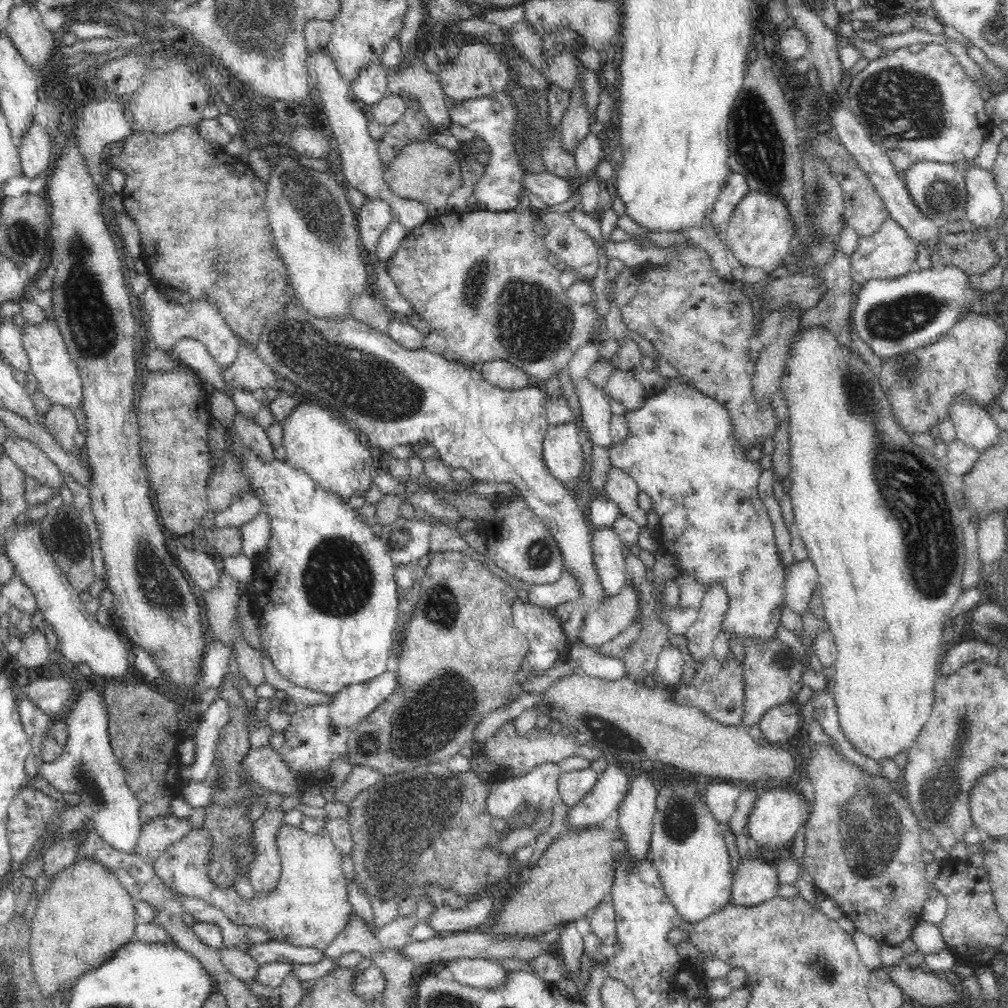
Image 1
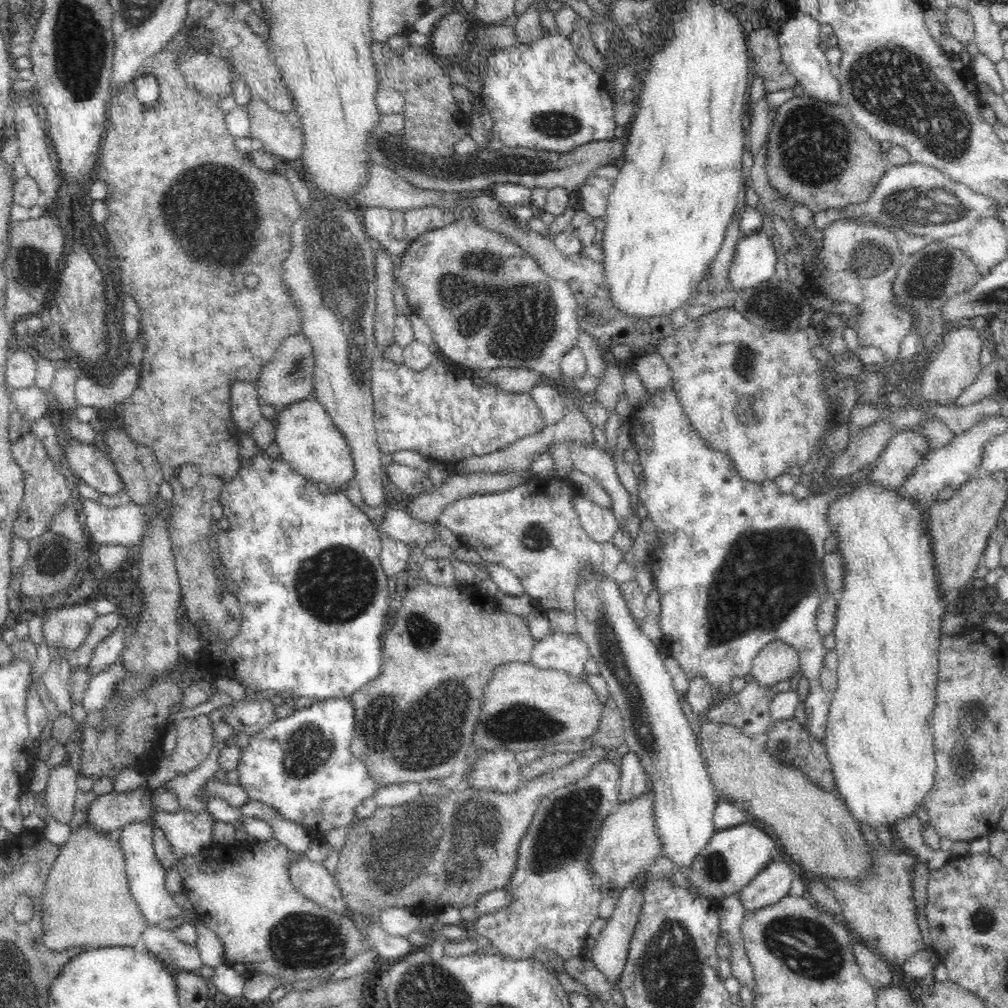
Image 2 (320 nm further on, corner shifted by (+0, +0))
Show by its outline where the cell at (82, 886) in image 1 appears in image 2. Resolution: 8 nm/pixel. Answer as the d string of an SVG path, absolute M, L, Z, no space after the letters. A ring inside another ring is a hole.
M88 822L72 830L69 839L59 848L44 884L41 911L43 943L56 952L73 946L84 947L85 950L106 946L140 947L142 934L148 927L130 892L126 859L120 843L112 840L108 833L96 831Z

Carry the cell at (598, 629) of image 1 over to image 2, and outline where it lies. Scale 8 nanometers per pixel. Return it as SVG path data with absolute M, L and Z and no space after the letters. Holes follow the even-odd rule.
M551 633L534 642L530 664L585 679L585 663L590 656L588 646L579 634Z

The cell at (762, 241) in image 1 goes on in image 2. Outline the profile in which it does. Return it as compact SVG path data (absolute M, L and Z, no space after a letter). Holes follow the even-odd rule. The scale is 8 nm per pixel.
M758 230L750 236L742 236L737 242L727 274L728 287L744 291L763 285L775 277L777 254L773 239Z

